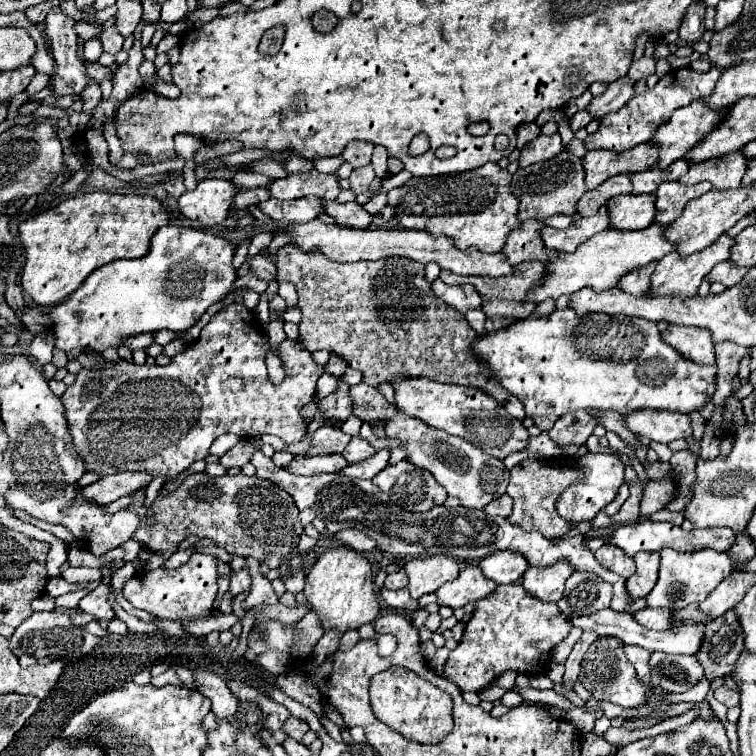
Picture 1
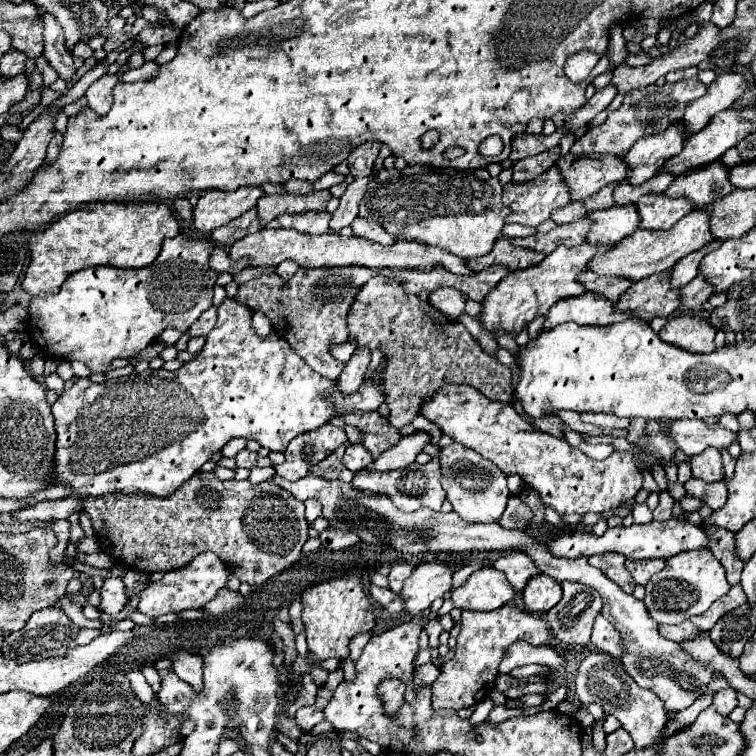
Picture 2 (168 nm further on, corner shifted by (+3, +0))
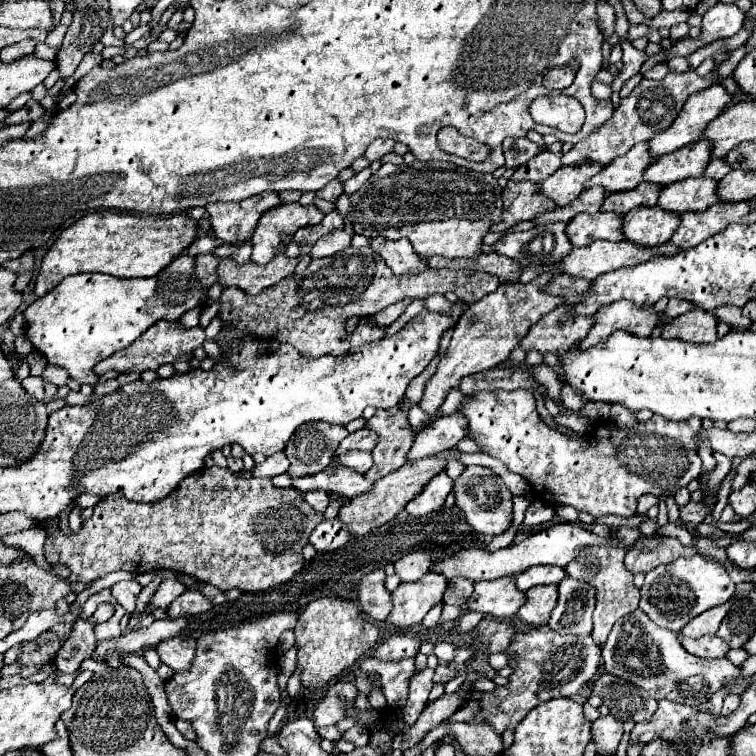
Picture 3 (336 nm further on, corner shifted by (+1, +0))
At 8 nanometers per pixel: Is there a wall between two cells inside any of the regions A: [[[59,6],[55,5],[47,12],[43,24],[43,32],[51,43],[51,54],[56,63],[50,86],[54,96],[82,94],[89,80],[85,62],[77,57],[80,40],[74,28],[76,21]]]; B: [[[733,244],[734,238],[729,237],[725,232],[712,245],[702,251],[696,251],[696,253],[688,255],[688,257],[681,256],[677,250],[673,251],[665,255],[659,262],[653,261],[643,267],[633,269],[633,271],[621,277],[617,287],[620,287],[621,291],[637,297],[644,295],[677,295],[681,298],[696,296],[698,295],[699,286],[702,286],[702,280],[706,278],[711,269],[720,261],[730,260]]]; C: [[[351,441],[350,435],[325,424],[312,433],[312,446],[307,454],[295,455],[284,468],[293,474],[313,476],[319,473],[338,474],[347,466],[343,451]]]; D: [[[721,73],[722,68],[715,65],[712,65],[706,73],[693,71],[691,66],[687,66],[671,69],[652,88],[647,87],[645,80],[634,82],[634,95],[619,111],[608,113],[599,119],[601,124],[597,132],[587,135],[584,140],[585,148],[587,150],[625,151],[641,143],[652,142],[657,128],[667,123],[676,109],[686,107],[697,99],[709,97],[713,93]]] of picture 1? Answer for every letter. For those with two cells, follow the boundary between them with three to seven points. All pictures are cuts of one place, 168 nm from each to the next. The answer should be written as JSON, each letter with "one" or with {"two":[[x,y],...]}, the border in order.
{"A":"one","B":{"two":[[656,262],[651,273],[650,294]]},"C":{"two":[[342,454],[324,455],[307,455]]},"D":"one"}

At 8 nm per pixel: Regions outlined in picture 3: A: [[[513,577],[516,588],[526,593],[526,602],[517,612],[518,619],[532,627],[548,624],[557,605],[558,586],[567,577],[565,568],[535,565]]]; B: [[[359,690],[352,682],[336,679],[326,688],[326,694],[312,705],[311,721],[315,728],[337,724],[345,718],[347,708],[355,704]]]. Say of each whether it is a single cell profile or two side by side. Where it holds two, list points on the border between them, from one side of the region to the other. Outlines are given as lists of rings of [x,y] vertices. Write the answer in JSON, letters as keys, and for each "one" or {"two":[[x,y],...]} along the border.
{"A":{"two":[[557,586],[552,584],[537,585],[530,587],[525,592]]},"B":"one"}

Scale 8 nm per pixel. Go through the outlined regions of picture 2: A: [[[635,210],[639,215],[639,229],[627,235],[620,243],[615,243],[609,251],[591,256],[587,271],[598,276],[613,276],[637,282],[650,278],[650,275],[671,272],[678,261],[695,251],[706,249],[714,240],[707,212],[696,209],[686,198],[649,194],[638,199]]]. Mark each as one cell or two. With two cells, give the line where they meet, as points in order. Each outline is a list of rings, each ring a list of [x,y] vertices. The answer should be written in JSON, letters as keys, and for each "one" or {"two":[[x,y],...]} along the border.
{"A":{"two":[[695,209],[680,218],[669,229],[639,229]]}}

